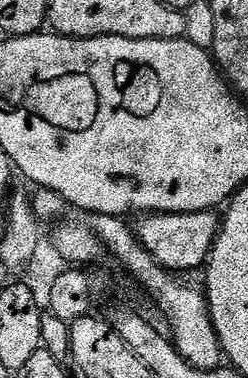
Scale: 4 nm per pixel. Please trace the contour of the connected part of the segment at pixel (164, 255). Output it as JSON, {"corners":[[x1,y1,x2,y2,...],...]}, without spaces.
{"corners":[[217,209,183,214,148,214,137,219,137,238,156,264,171,272,201,271,210,261,210,250,218,239,220,214]]}

